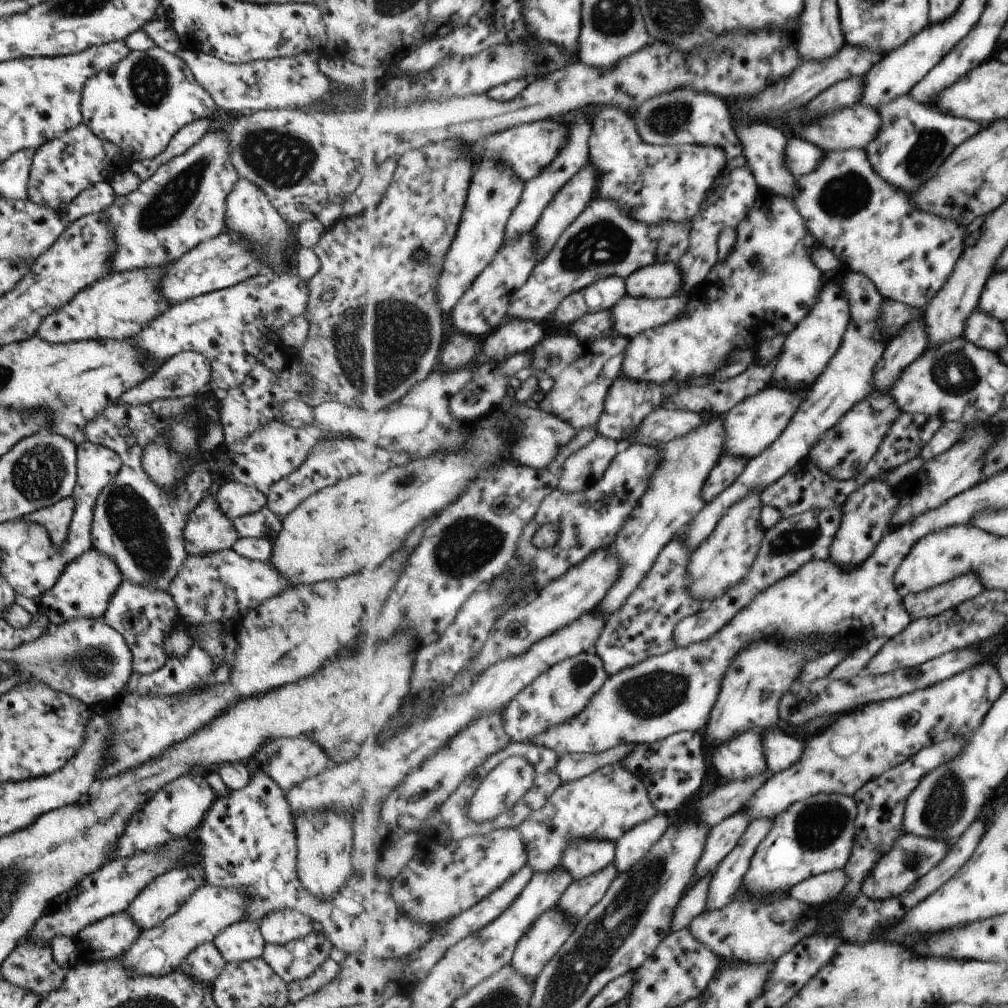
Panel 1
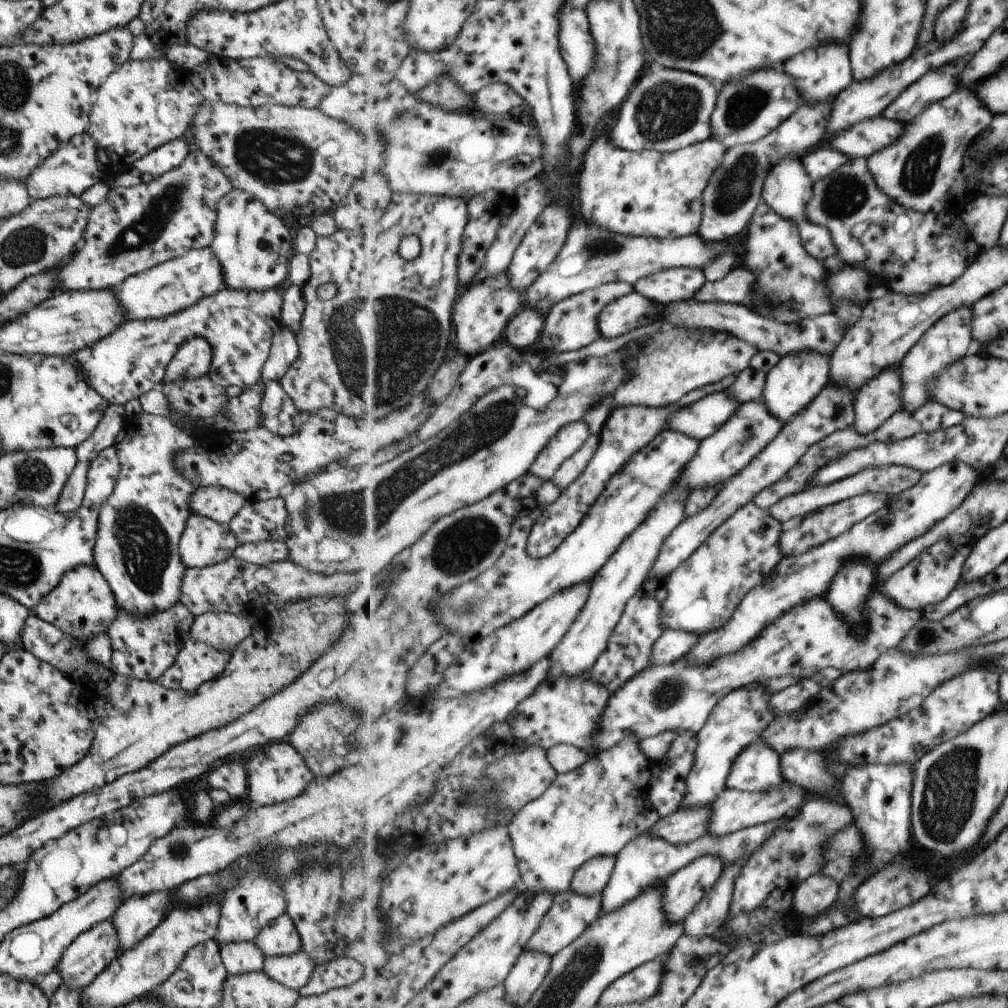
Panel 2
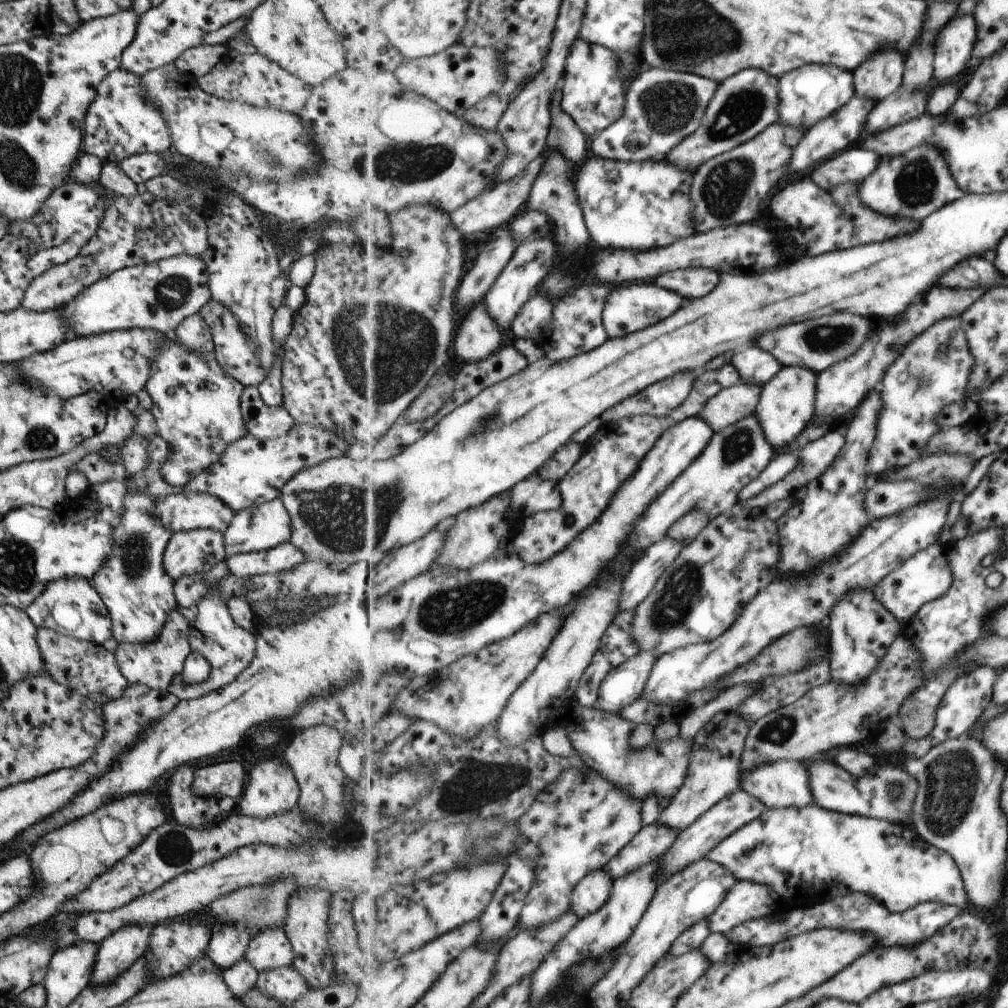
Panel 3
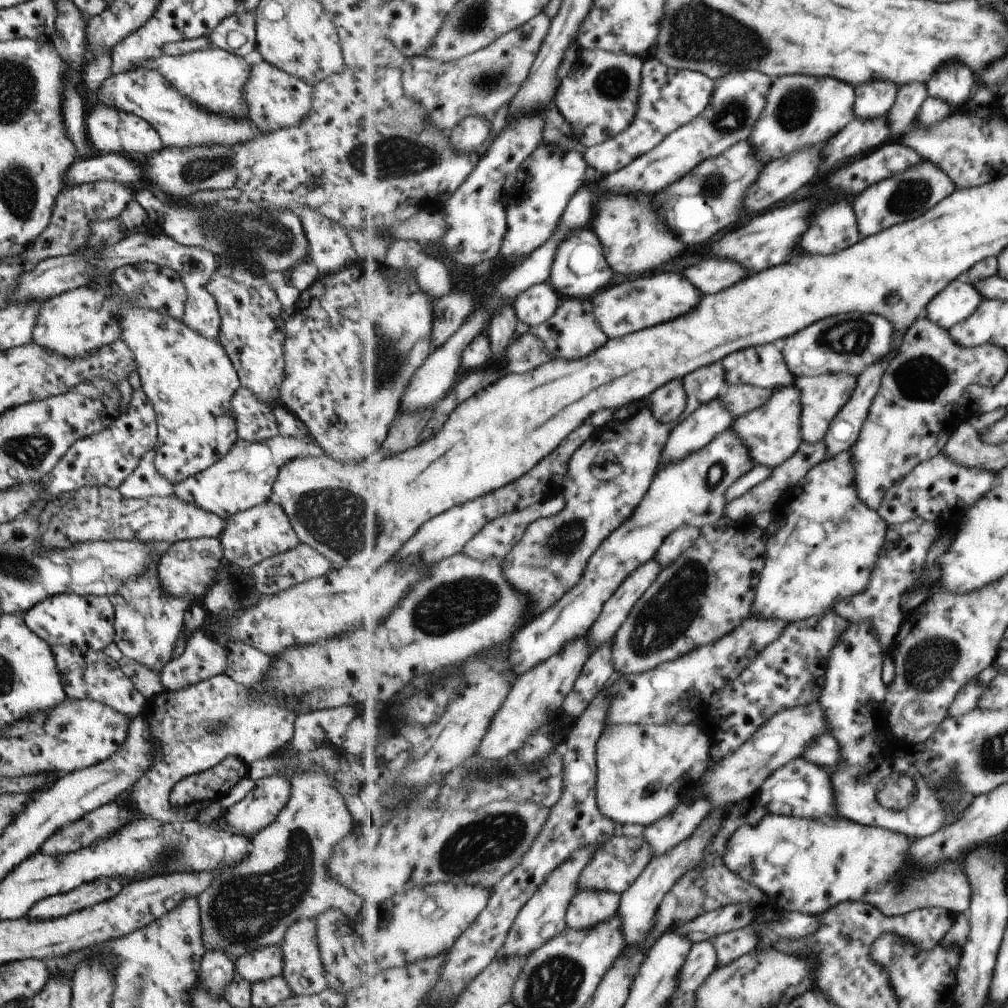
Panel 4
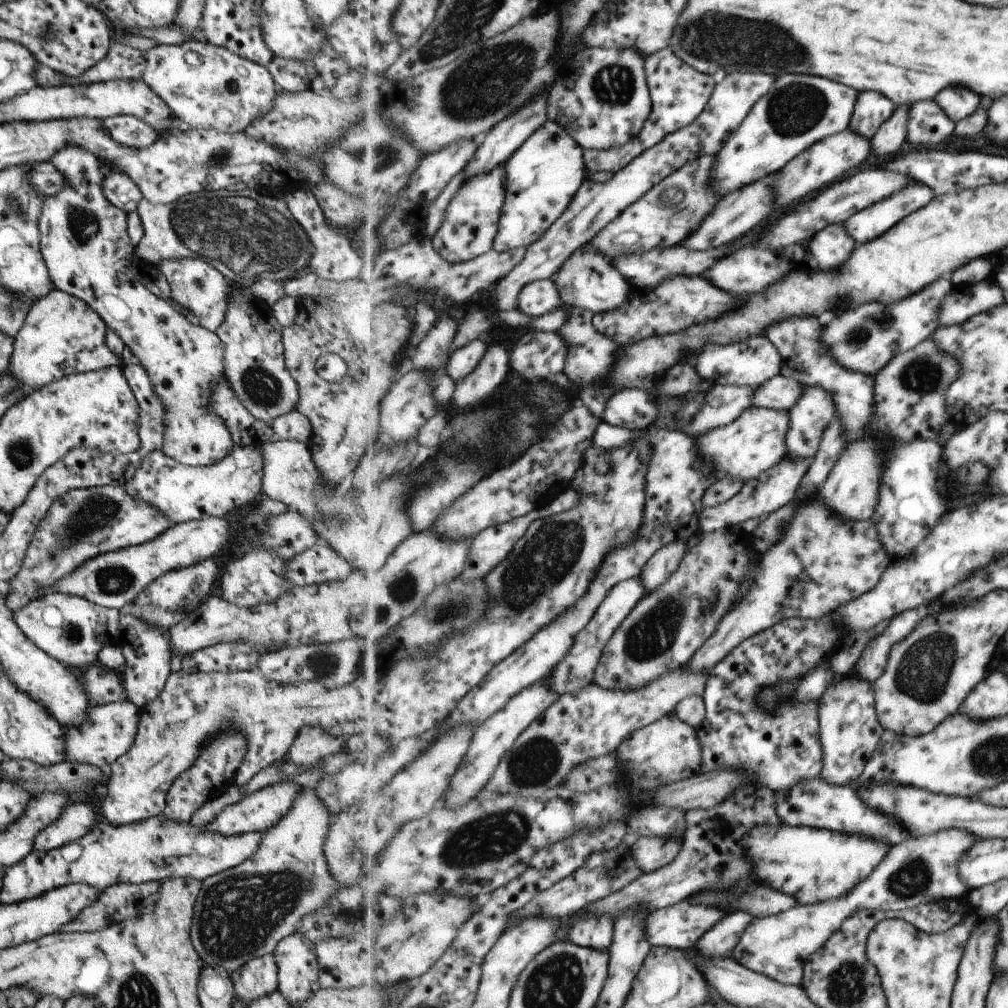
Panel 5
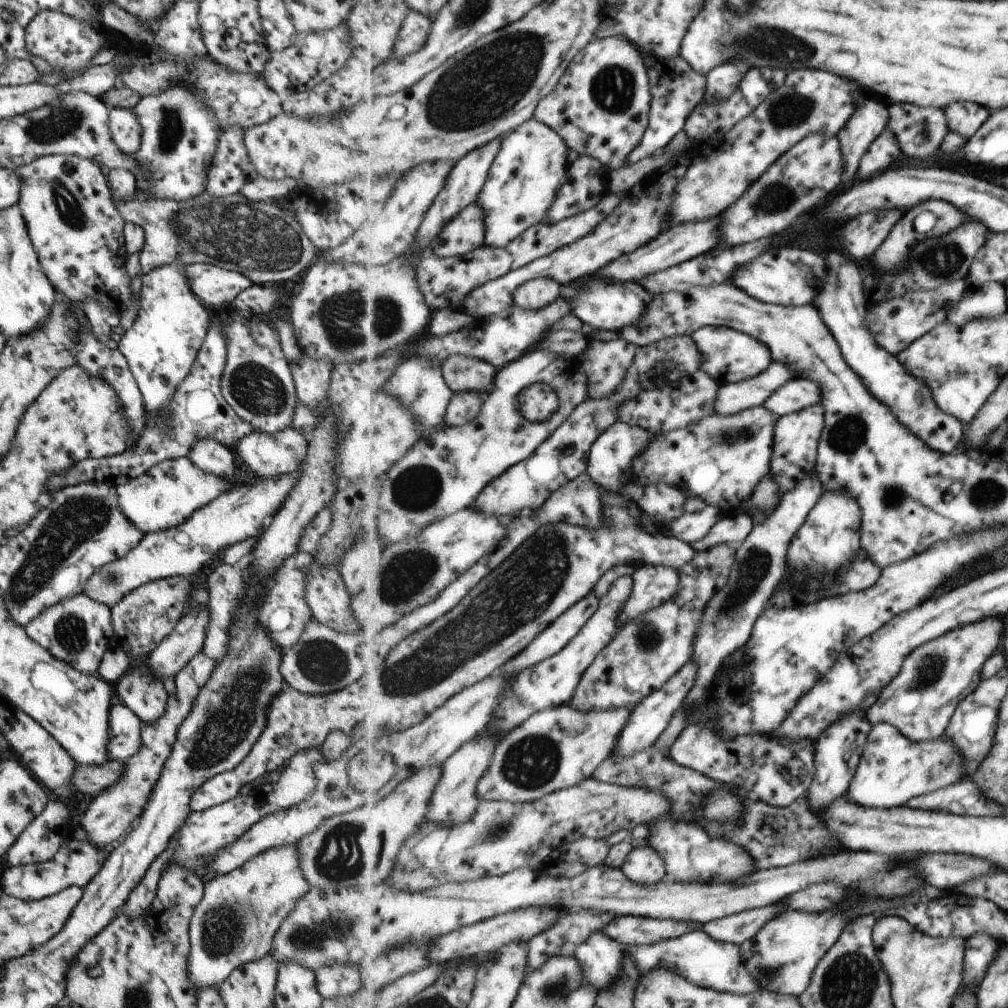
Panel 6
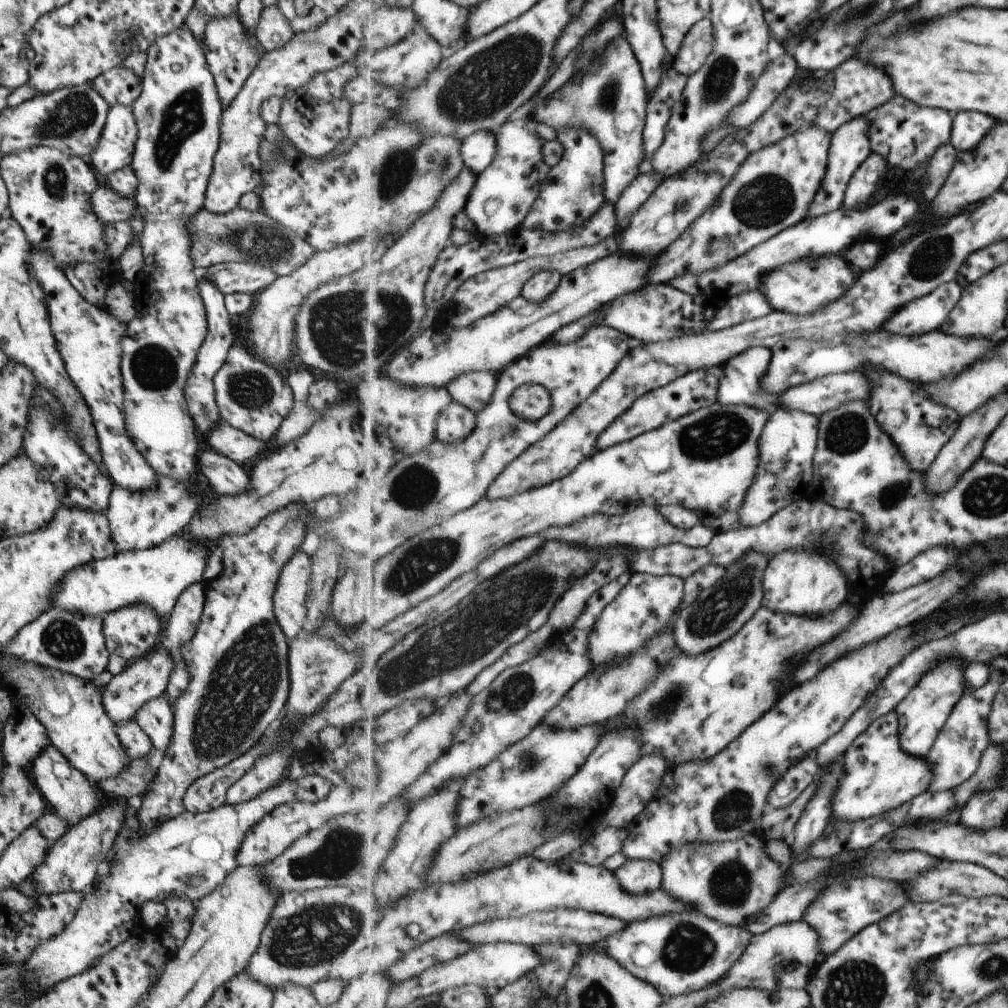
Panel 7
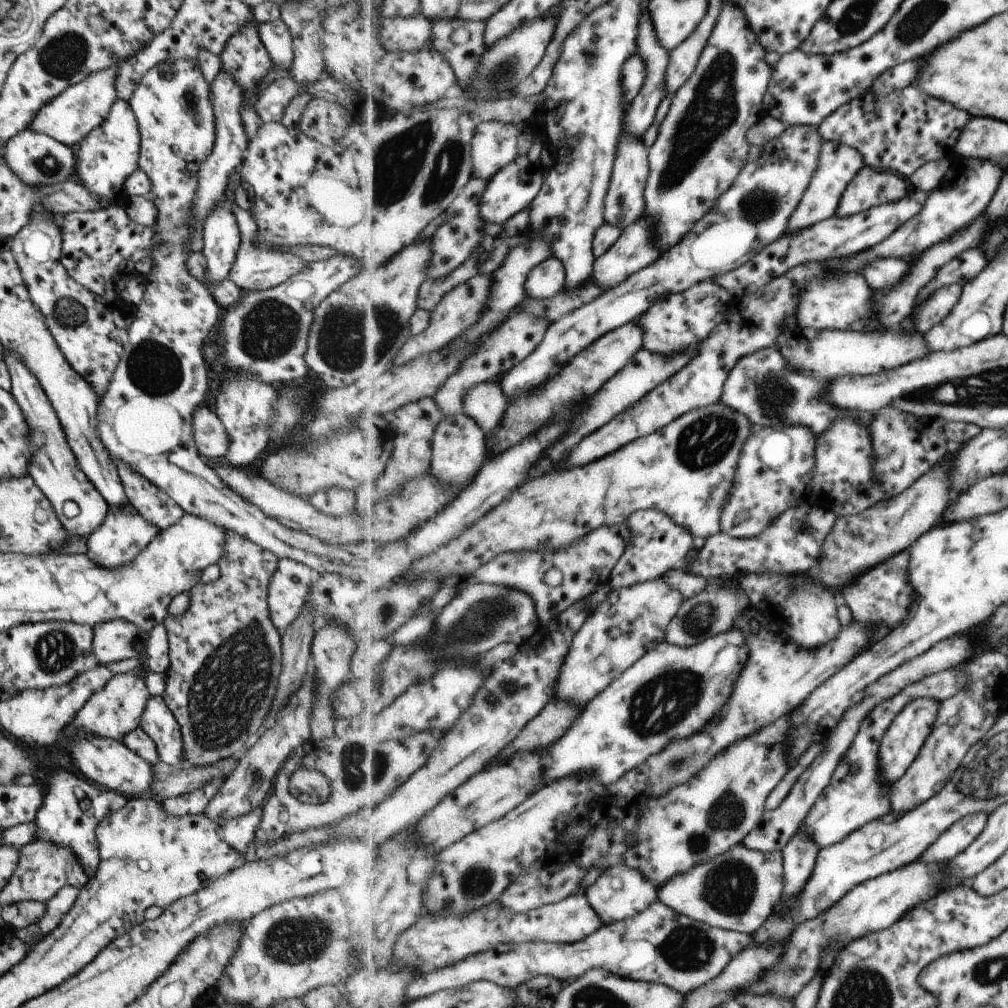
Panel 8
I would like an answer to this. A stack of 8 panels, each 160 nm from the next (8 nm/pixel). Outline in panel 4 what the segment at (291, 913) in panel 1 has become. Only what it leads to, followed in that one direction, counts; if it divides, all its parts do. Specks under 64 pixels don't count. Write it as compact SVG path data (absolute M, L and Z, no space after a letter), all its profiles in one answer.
M279 945L263 946L245 952L234 962L234 974L239 974L247 984L263 982L282 974L283 962Z

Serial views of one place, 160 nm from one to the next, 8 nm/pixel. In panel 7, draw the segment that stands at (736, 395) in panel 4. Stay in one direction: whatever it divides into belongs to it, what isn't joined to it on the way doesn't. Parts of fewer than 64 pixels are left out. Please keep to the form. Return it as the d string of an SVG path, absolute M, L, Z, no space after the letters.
M861 372L829 374L815 382L794 386L780 394L778 404L788 411L807 411L820 417L849 400L869 402L869 380Z

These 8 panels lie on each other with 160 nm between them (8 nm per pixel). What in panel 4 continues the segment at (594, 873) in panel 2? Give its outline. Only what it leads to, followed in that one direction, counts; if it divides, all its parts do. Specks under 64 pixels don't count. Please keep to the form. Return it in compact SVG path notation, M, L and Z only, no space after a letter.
M580 890L569 906L566 922L572 930L591 930L615 918L621 895L605 890Z

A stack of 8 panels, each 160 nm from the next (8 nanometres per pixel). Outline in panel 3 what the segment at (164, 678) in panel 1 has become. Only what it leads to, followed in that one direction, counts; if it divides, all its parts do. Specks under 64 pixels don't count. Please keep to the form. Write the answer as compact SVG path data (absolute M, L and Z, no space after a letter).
M224 562L216 564L205 573L206 583L212 588L195 606L195 621L190 623L188 630L188 645L190 652L196 652L207 661L209 674L200 683L184 683L181 675L175 675L166 688L178 700L196 699L211 690L217 690L219 686L229 684L231 680L237 678L237 674L251 662L253 652L255 652L255 635L243 630L229 616L226 601L218 595L218 580L224 579L229 573Z

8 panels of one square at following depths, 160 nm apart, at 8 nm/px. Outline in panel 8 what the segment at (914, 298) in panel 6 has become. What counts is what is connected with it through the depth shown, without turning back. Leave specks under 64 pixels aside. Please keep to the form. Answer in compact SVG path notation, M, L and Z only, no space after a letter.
M952 284L937 289L927 300L923 301L910 318L914 330L925 334L934 326L941 324L960 301L964 286Z

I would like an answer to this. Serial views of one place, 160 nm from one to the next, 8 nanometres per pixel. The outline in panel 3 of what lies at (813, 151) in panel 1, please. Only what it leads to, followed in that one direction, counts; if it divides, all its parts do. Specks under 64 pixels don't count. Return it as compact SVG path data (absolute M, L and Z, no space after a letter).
M858 145L842 150L825 162L817 165L810 177L825 190L831 190L847 181L863 184L866 178L880 165L880 155Z

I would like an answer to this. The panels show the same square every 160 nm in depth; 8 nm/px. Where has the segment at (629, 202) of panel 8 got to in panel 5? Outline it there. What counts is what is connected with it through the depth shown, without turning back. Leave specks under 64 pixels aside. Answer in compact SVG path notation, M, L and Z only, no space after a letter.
M589 46L585 50L581 50L579 54L575 54L573 58L573 64L571 64L571 70L563 70L559 75L557 84L553 87L553 90L547 98L547 118L548 120L557 122L561 127L564 128L568 134L571 134L575 138L575 142L585 149L596 149L596 150L609 150L609 148L623 147L627 142L633 141L637 138L639 132L643 132L651 114L653 112L653 100L650 94L648 75L646 74L646 57L645 54L641 54L635 48L593 48Z

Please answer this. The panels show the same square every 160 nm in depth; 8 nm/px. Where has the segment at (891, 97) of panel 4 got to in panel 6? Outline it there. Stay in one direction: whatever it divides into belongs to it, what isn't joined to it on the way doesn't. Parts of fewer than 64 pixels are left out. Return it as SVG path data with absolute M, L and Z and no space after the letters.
M869 98L857 109L852 120L838 134L846 164L843 187L857 180L861 159L873 142L888 128L889 105L890 103L882 98Z

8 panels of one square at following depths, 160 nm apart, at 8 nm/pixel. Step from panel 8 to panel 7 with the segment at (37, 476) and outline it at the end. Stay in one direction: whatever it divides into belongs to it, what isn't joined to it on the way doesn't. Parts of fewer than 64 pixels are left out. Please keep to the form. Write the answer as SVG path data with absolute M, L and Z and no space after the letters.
M32 402L26 415L26 429L22 436L21 446L20 452L25 453L26 457L53 485L61 505L66 507L77 505L93 512L105 510L113 482L99 471L100 468L75 441L66 435L63 428L44 407L37 407Z

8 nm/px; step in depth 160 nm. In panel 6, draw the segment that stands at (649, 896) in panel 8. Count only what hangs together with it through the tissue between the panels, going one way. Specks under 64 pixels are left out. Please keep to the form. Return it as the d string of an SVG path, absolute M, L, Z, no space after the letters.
M650 844L634 847L627 854L621 867L637 884L657 885L668 879L665 859Z

